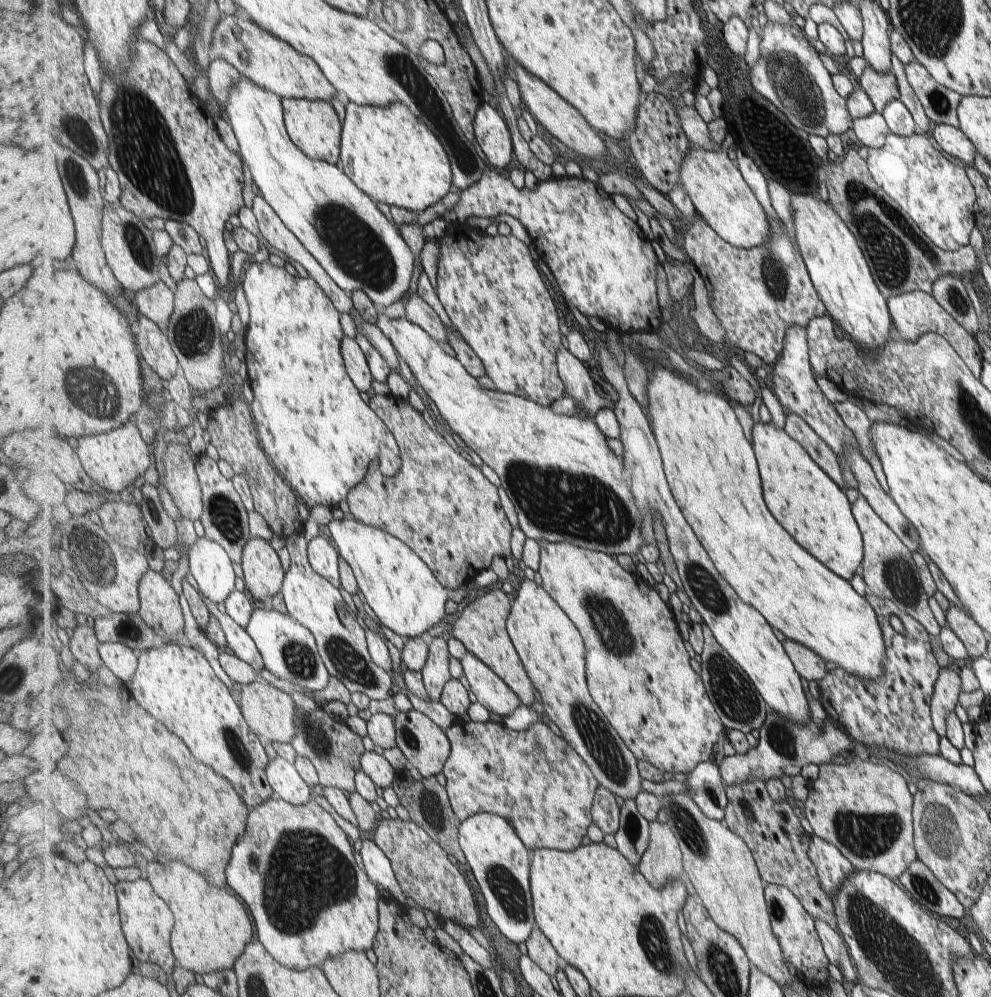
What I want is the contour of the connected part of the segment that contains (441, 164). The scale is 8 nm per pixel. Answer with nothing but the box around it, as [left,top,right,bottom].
[342,102,454,212]

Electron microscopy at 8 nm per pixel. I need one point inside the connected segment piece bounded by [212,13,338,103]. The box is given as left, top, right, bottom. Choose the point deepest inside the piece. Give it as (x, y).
(262, 57)

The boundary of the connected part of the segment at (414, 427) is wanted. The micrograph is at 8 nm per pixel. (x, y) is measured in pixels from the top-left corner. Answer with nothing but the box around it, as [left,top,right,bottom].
[347,394,514,590]

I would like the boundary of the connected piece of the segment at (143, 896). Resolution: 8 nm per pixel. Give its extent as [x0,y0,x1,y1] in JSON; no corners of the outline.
[116,879,179,974]

